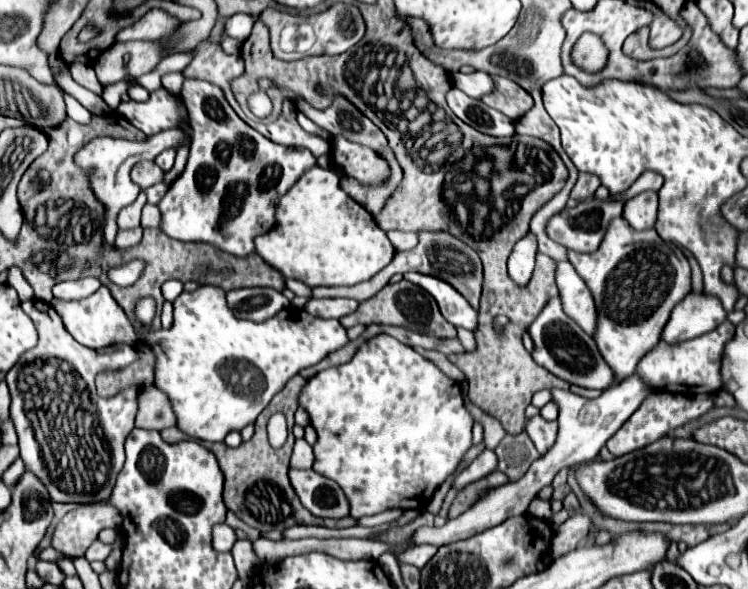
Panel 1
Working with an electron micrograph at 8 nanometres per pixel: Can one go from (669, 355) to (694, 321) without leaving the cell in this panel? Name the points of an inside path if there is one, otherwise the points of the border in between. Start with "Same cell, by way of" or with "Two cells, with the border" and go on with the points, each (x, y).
Two cells, with the border (660, 341), (663, 341), (666, 345), (674, 346), (678, 343), (698, 338), (703, 334), (711, 332), (711, 330), (716, 330), (723, 322), (727, 321)

